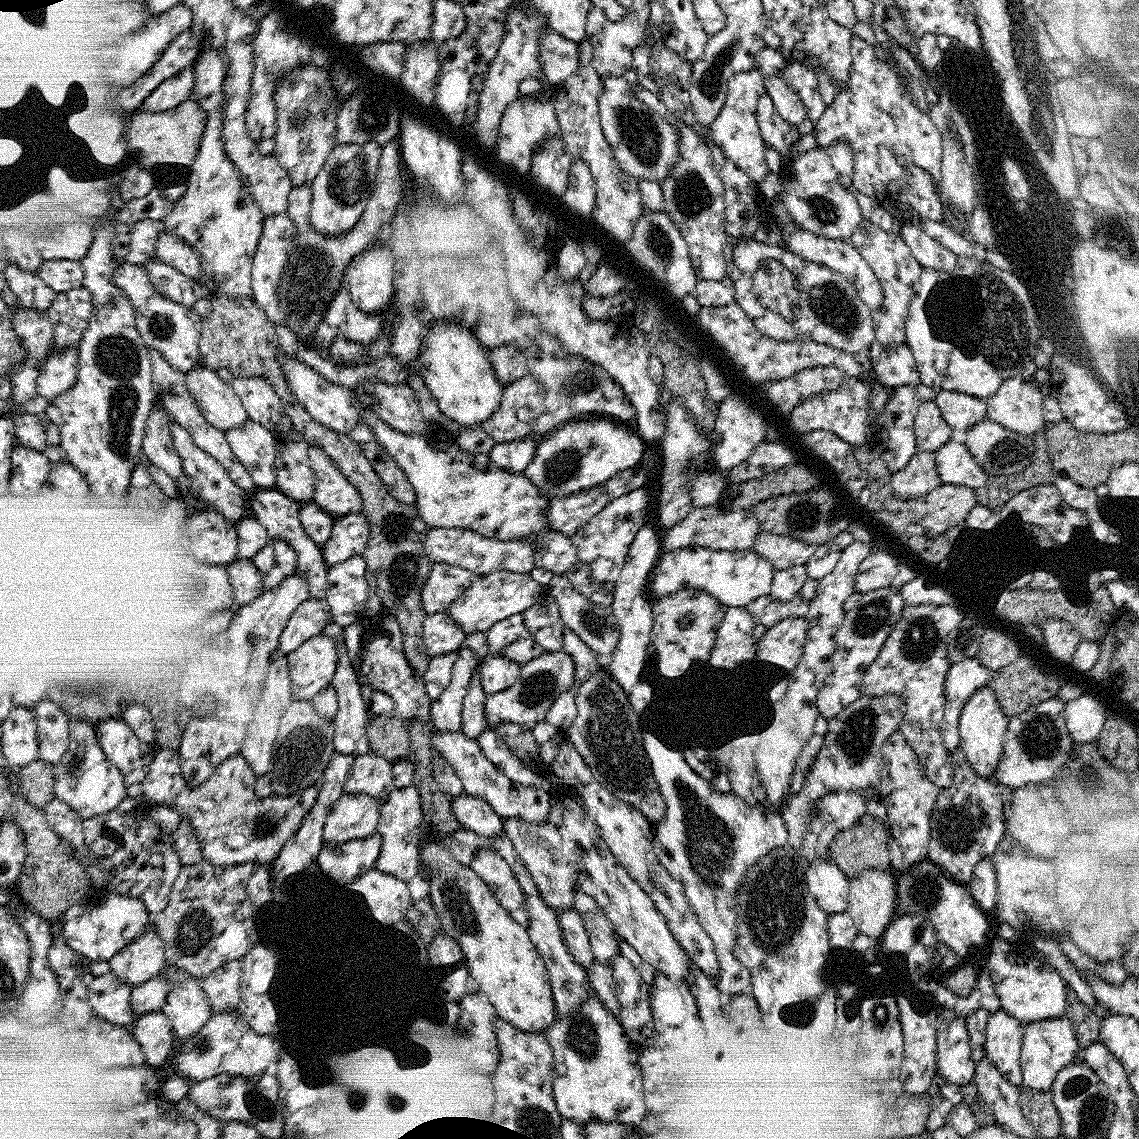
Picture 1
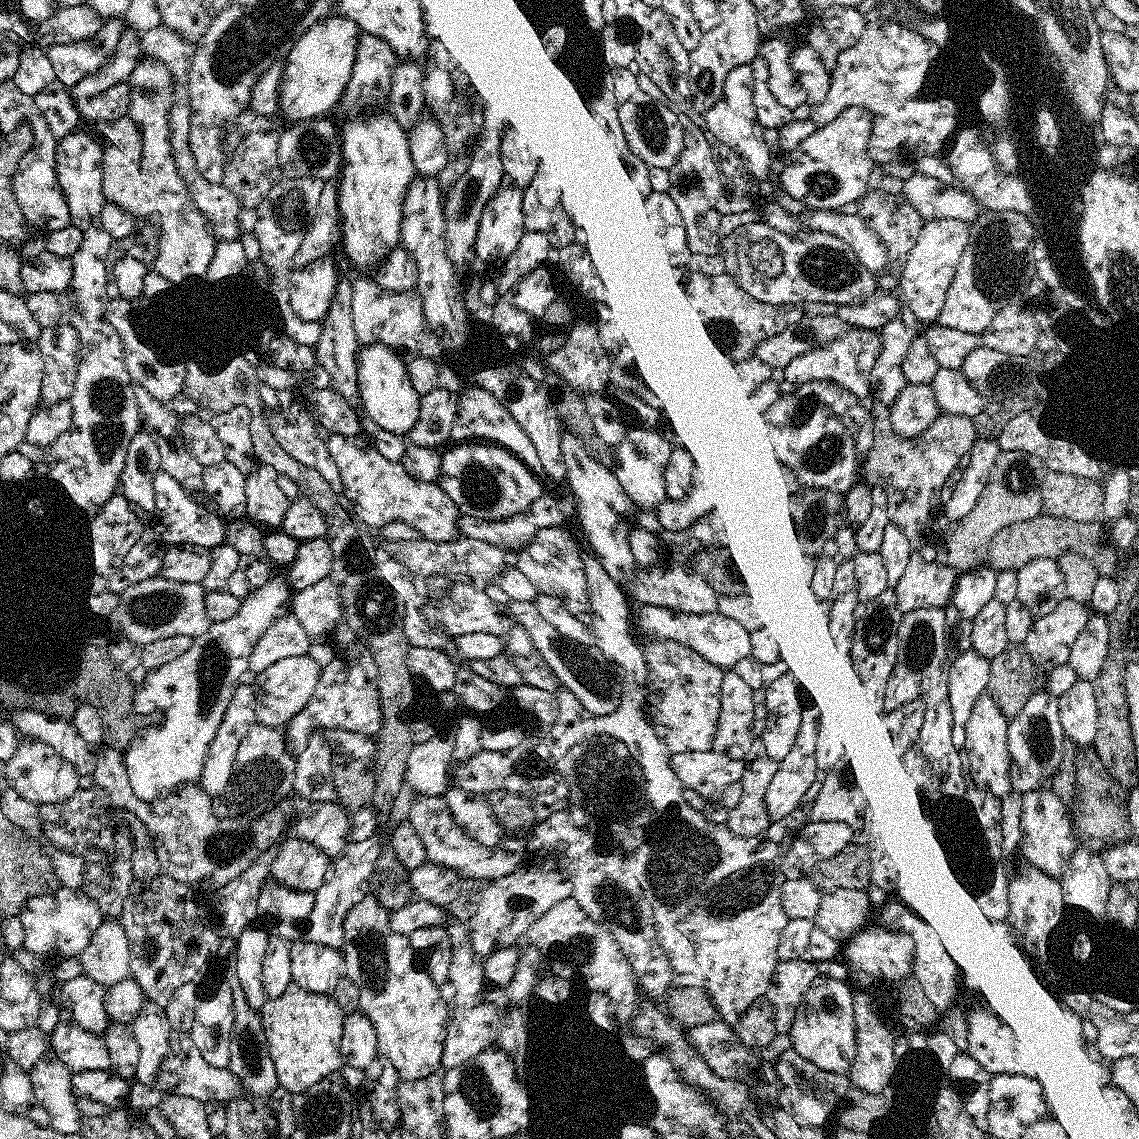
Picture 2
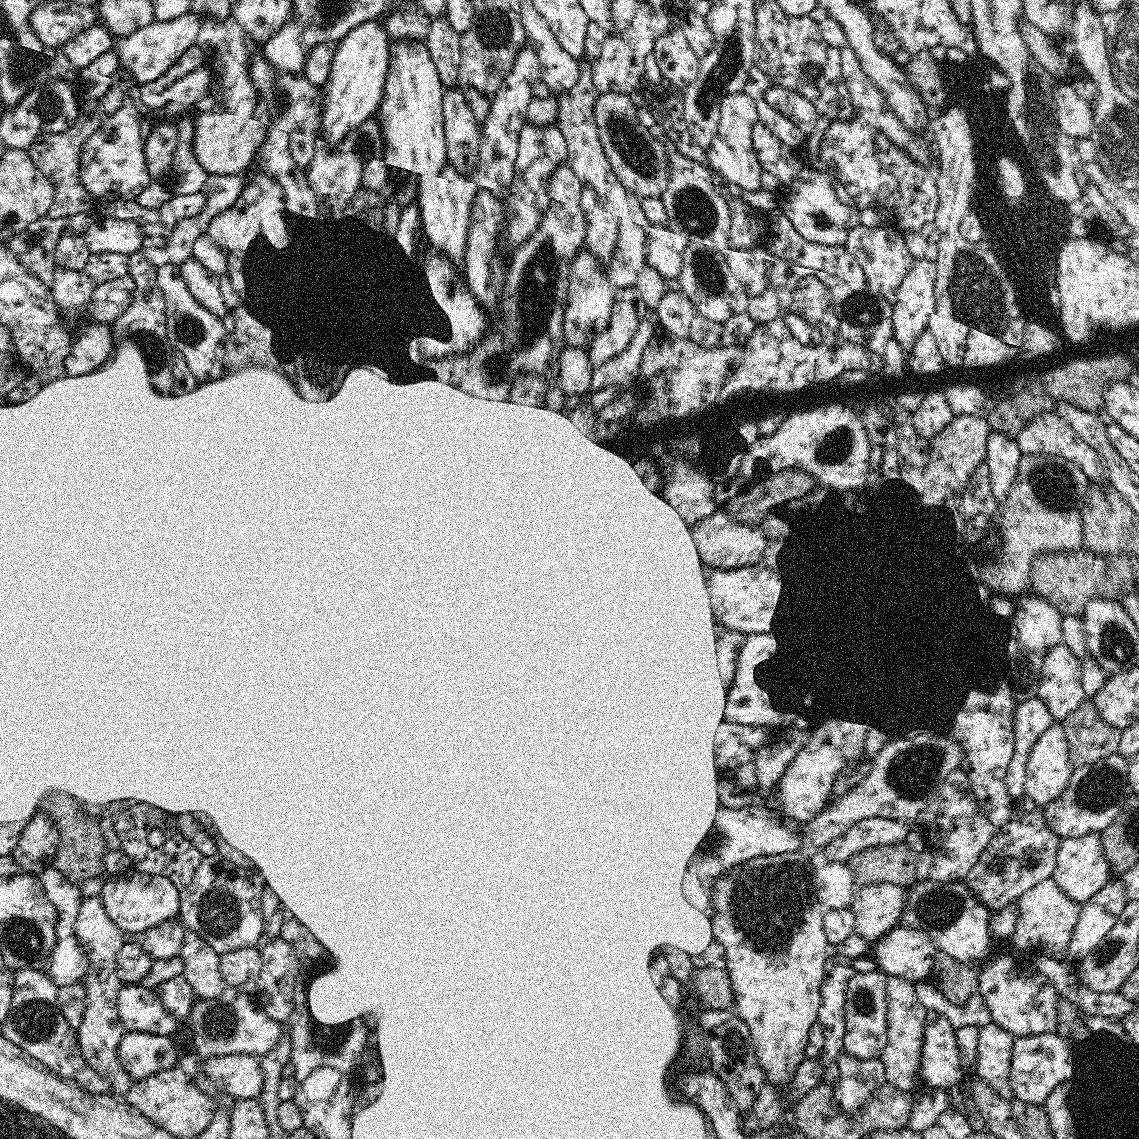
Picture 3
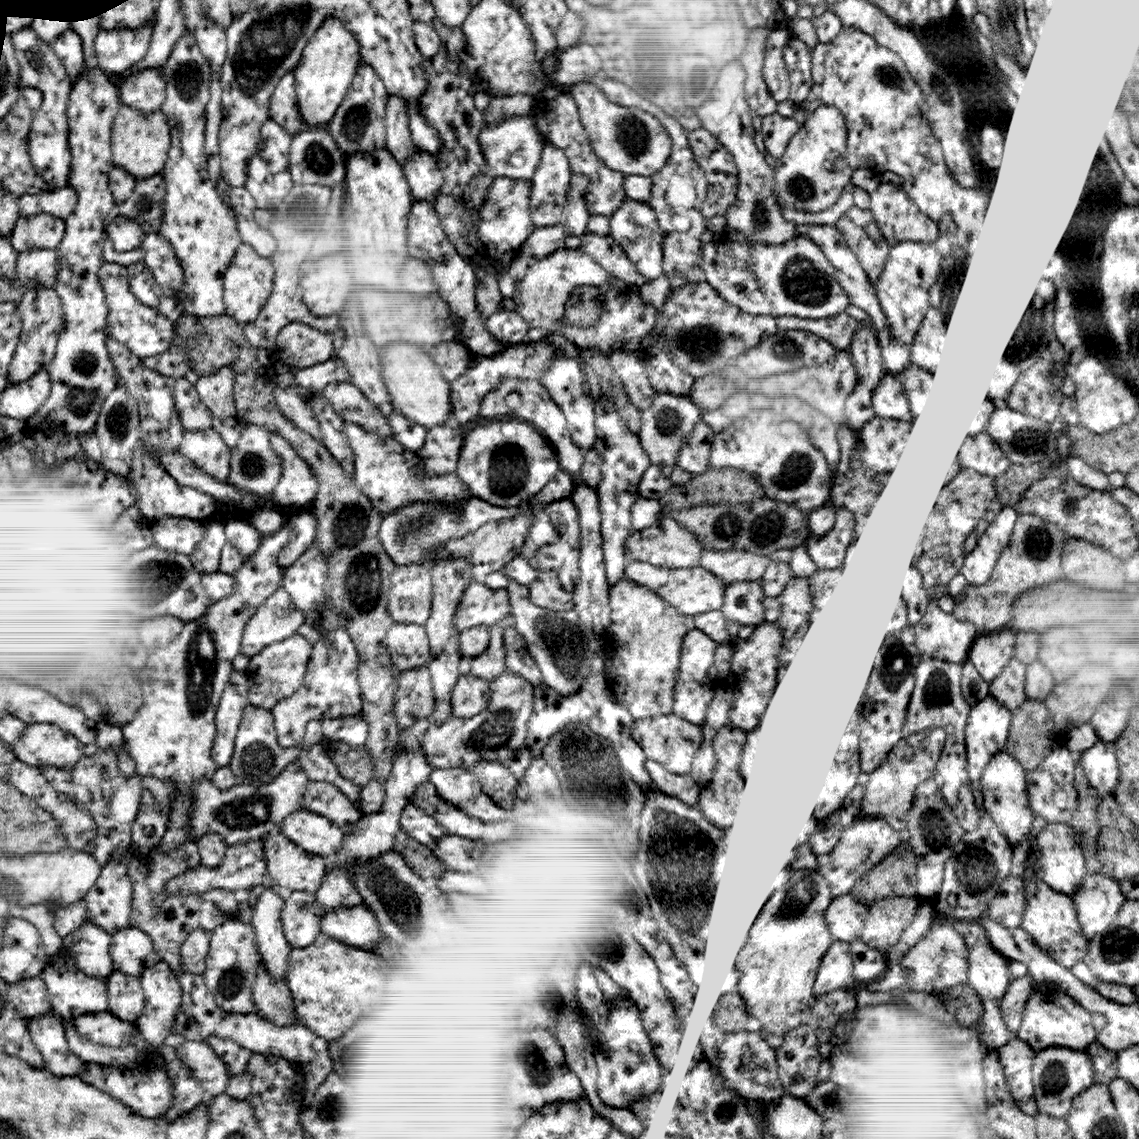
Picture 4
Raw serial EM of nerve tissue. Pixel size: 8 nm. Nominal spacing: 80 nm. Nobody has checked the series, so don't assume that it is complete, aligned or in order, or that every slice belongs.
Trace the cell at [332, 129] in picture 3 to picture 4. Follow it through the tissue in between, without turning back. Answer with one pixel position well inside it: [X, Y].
[330, 61]

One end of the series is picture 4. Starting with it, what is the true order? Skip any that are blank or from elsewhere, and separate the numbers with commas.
4, 2, 1, 3

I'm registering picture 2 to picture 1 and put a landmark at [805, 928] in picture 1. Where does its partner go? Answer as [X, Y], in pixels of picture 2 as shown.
[762, 919]

